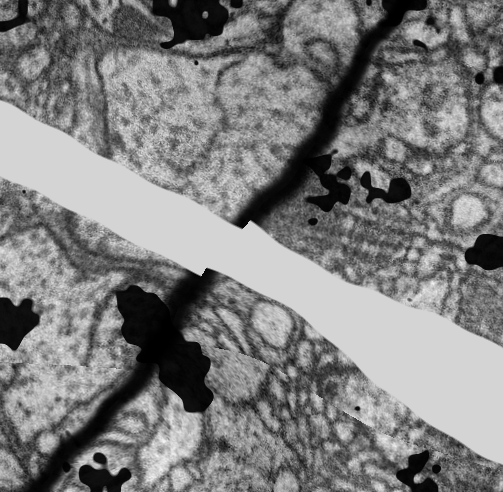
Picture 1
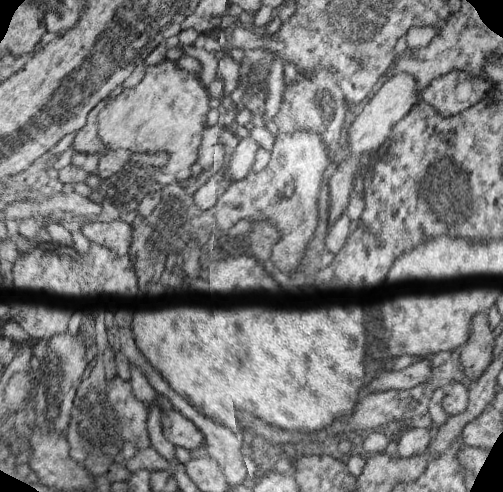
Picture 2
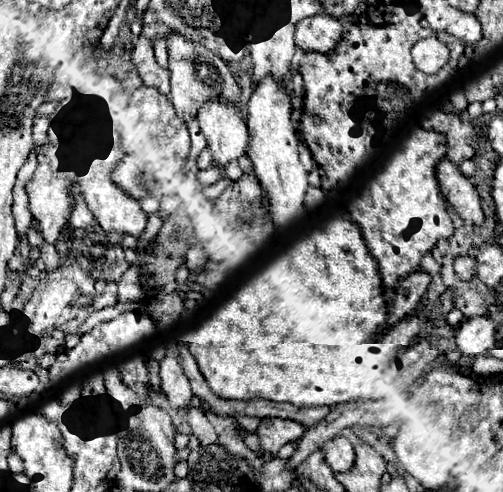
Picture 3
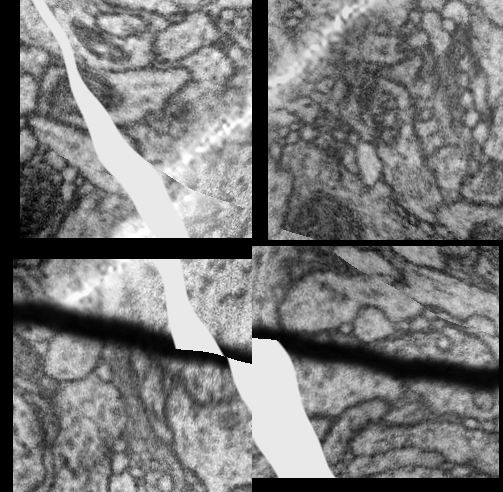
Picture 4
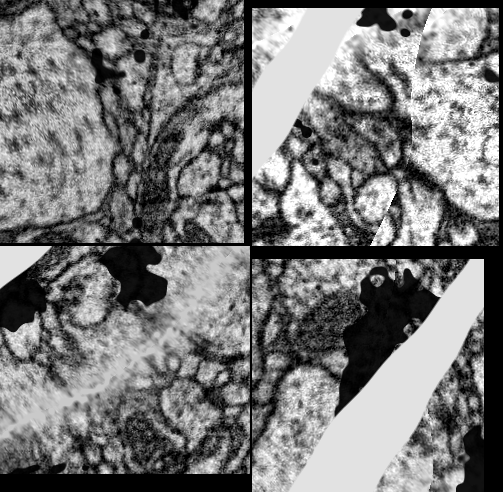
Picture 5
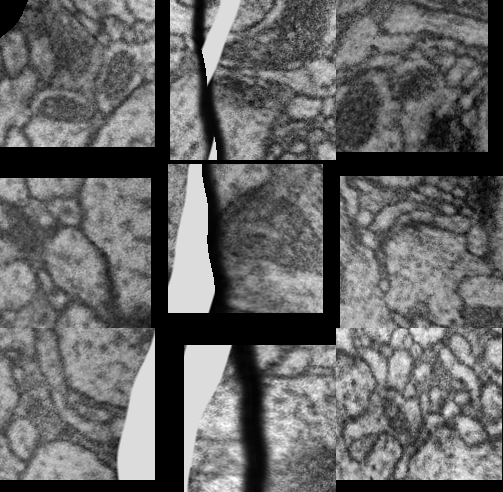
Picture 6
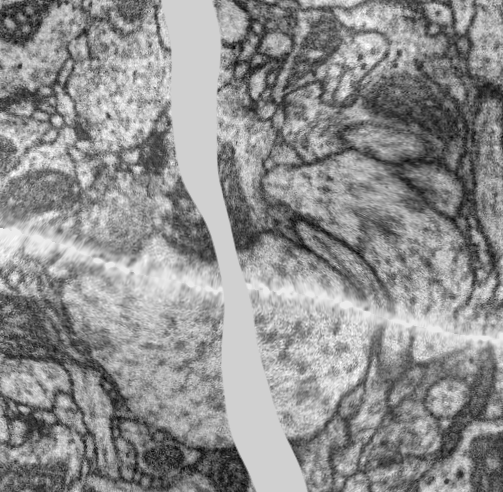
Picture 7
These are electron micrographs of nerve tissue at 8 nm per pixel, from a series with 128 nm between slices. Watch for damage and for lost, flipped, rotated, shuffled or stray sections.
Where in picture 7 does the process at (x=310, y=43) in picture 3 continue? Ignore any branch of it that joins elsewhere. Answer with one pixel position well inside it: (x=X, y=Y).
(x=277, y=44)

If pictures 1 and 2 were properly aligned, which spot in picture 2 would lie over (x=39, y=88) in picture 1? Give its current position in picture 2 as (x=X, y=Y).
(x=425, y=418)

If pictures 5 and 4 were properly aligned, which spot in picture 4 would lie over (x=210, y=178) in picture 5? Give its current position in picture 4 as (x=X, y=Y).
(x=162, y=31)

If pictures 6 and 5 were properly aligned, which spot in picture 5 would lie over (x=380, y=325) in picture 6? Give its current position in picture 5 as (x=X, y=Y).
(x=13, y=366)

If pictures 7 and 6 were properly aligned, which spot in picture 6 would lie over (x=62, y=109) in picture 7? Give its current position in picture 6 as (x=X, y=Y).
(x=448, y=206)

